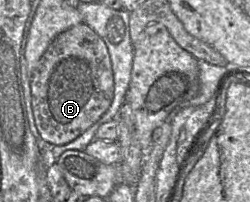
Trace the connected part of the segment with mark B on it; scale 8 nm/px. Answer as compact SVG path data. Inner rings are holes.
M86 23L60 33L32 74L31 93L35 123L41 138L54 146L75 140L101 118L113 100L113 70L103 39Z

